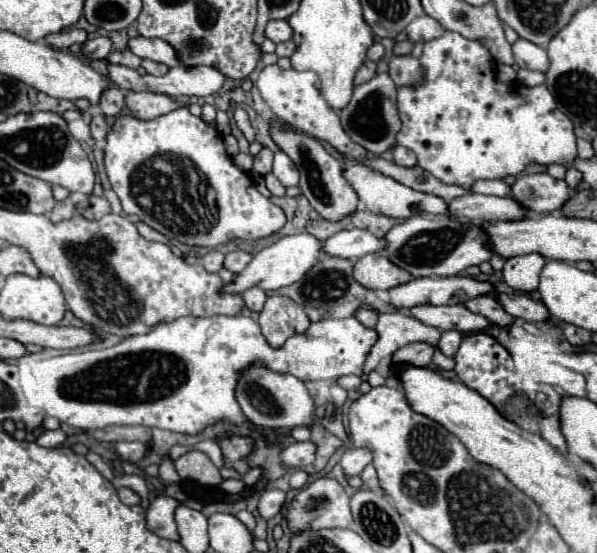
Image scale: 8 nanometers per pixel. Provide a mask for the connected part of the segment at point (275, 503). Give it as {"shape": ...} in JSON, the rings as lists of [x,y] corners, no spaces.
{"shape":[[[272,488],[272,490],[262,492],[260,502],[258,502],[258,512],[260,512],[260,516],[266,518],[266,520],[274,518],[274,516],[280,512],[284,500],[286,500],[286,492],[282,492],[282,490]]]}

